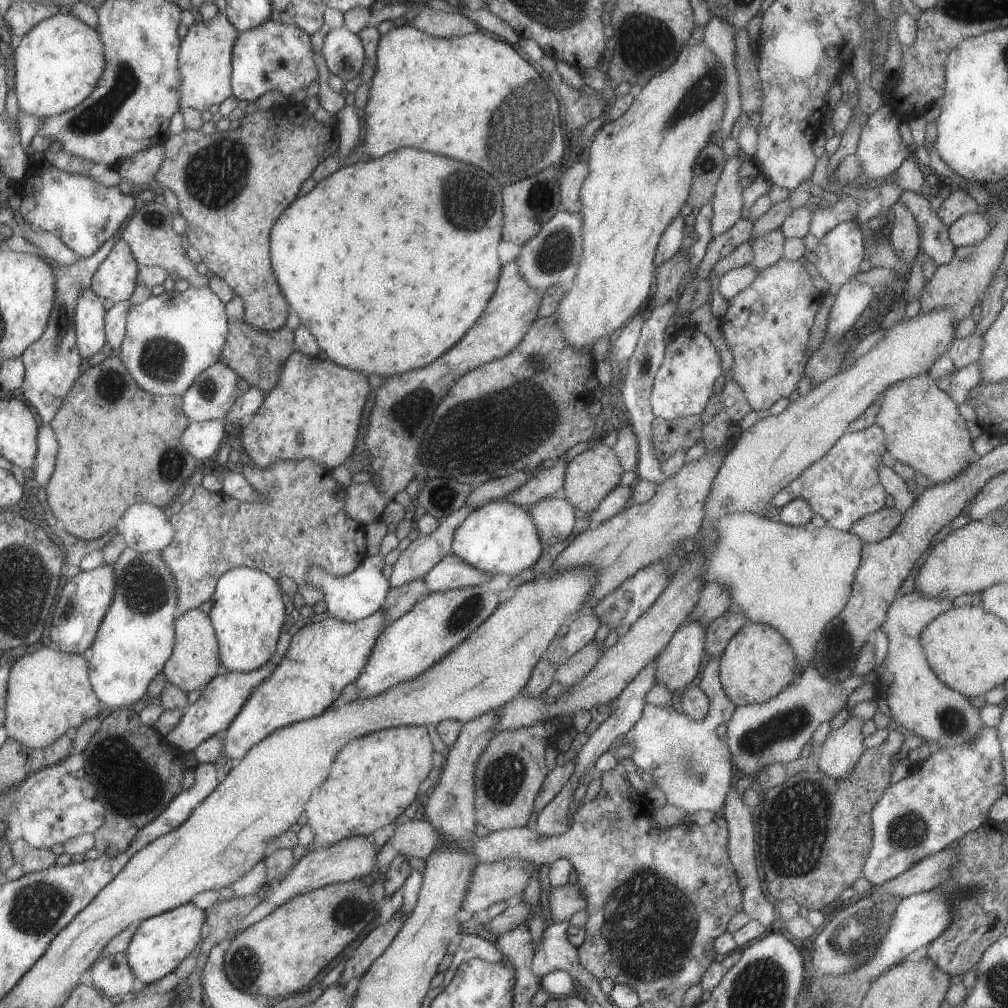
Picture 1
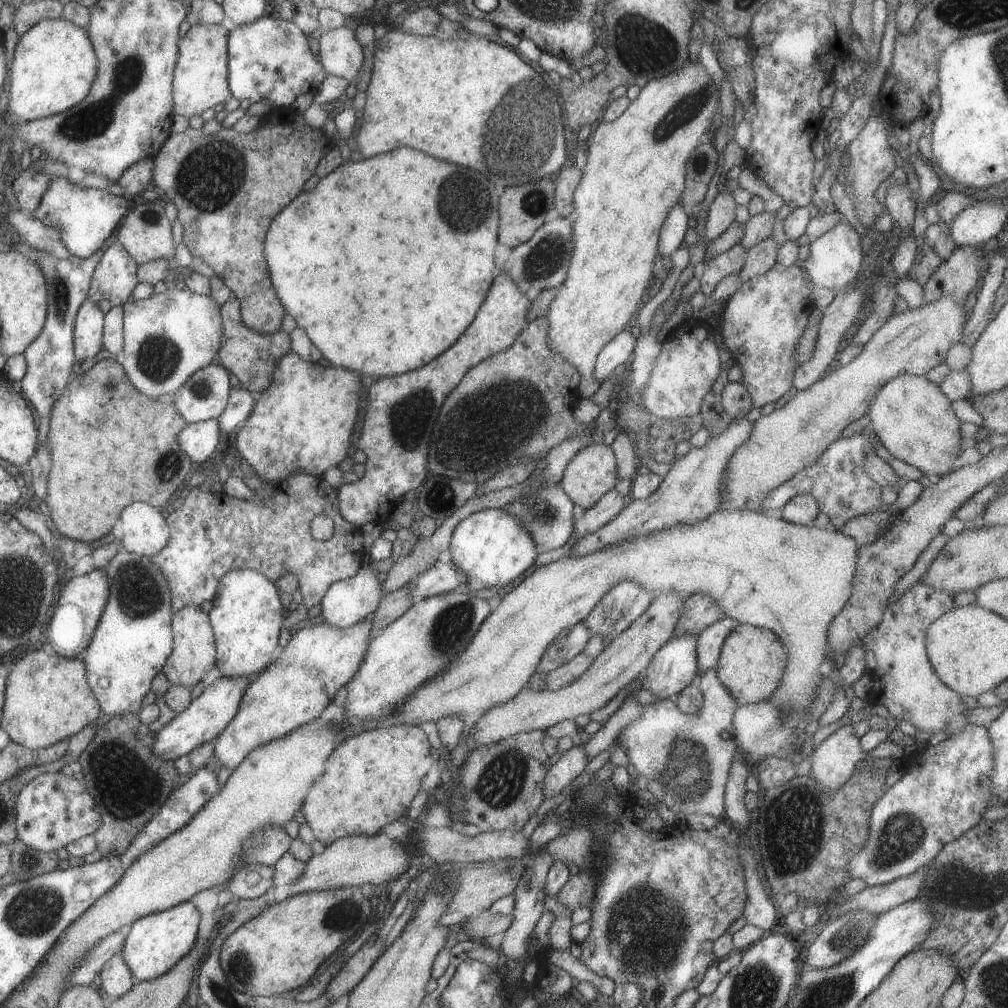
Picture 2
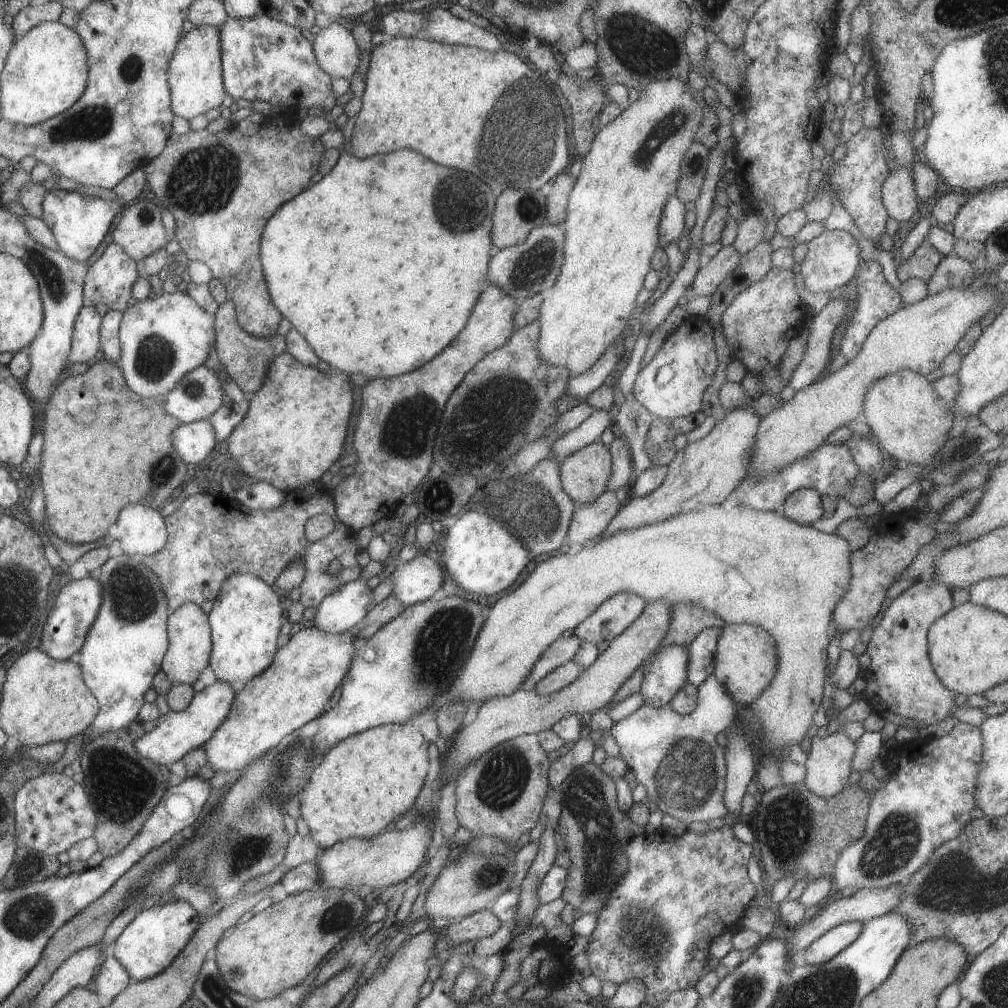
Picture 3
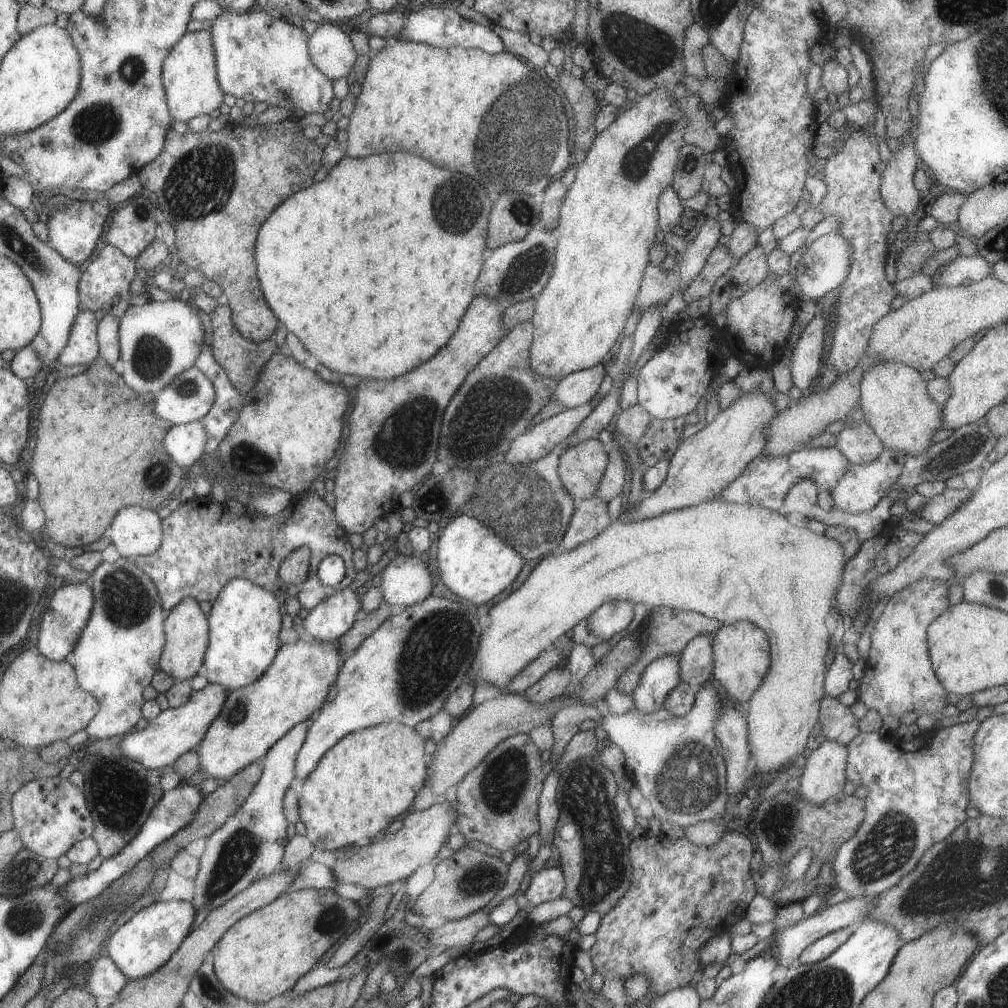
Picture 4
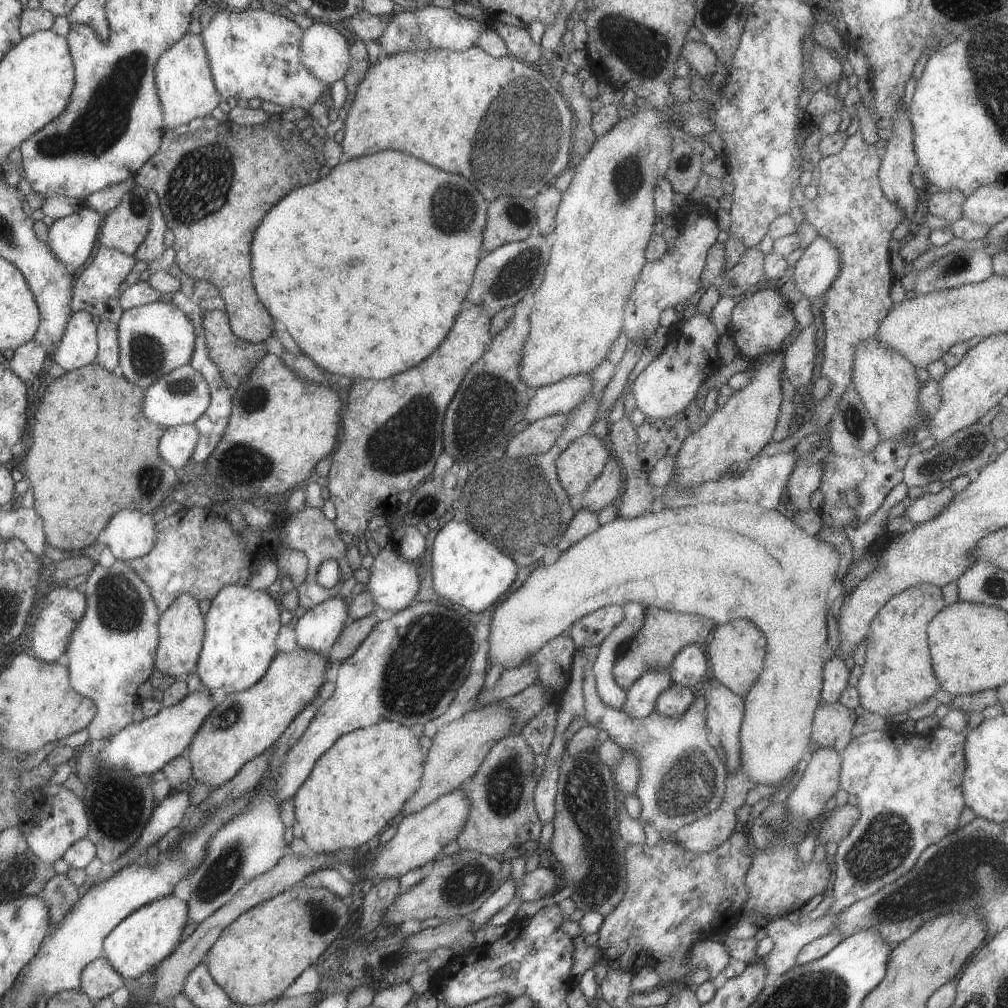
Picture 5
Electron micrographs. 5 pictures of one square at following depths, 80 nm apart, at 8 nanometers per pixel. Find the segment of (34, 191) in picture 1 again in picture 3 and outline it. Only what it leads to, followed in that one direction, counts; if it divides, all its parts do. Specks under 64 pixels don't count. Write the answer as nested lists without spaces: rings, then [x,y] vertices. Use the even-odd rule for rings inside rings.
[[[59,188],[47,190],[41,206],[40,219],[51,229],[59,252],[65,253],[69,258],[76,261],[87,261],[98,254],[95,252],[95,248],[101,244],[105,233],[109,232],[113,218],[124,207],[116,199],[108,201]]]

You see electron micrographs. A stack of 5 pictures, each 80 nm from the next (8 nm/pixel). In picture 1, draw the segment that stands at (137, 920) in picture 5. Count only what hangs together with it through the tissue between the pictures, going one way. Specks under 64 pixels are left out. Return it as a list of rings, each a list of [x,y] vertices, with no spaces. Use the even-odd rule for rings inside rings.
[[[189,901],[138,923],[125,950],[127,964],[137,980],[146,985],[173,972],[199,942],[201,923],[205,918],[204,910]]]

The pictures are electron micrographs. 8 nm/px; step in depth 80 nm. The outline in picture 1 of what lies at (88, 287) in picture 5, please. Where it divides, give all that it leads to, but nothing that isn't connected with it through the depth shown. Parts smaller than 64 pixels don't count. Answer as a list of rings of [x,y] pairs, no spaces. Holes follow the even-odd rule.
[[[123,239],[117,240],[93,273],[90,289],[113,303],[128,300],[136,287],[138,264]]]

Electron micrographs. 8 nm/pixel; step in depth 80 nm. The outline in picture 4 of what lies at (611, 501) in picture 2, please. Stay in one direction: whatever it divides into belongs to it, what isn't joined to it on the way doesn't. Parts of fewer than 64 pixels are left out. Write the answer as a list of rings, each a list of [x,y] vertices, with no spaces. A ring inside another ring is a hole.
[[[597,495],[590,499],[575,499],[573,505],[573,514],[560,542],[562,549],[567,551],[597,536],[612,521],[607,502]]]

